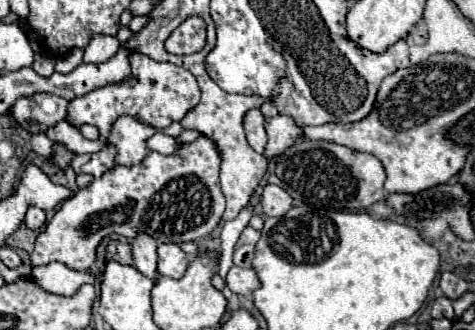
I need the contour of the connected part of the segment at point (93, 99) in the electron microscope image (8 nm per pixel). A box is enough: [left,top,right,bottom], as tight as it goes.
[66,51,200,141]

